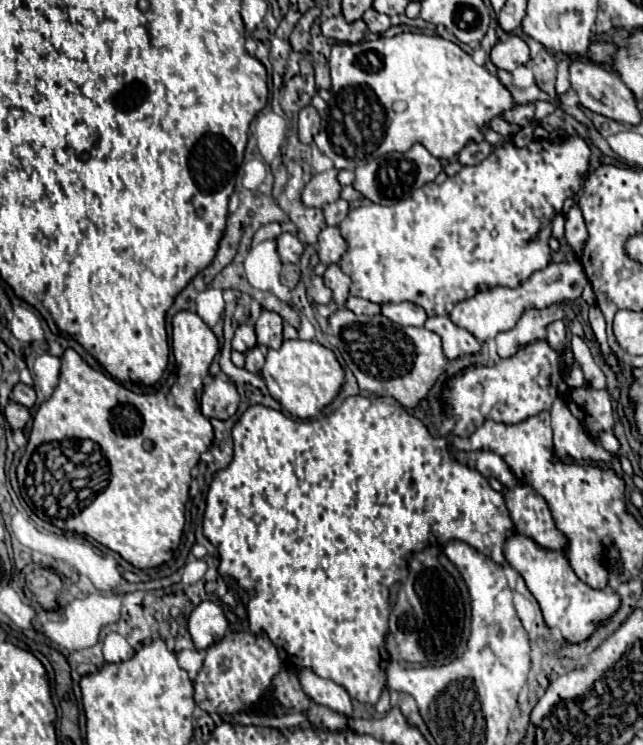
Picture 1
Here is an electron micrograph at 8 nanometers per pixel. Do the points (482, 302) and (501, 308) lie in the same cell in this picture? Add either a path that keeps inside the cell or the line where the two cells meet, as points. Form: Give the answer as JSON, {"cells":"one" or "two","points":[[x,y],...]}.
{"cells":"one","points":[[492,305]]}

